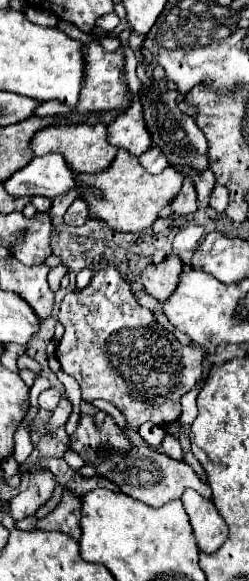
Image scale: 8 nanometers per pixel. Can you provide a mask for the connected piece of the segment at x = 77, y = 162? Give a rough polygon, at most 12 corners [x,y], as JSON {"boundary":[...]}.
{"boundary":[[45,126],[35,156],[57,152],[73,172],[101,172],[115,158],[107,126]]}

